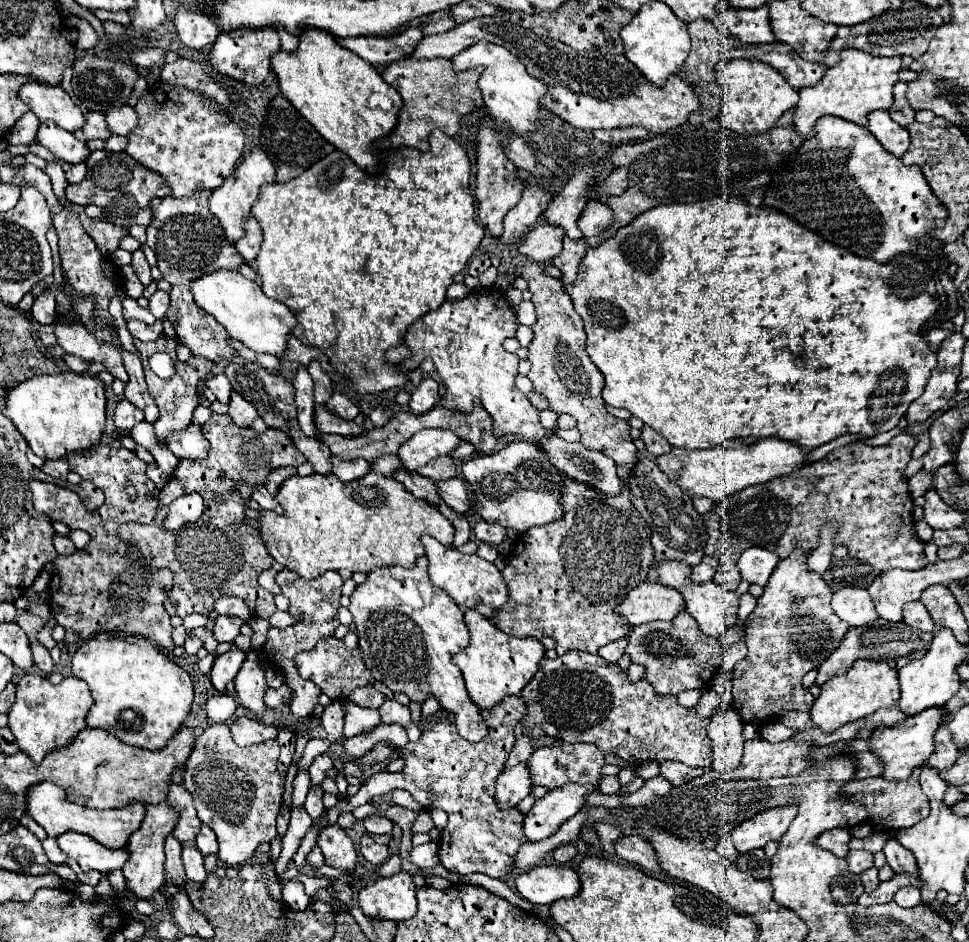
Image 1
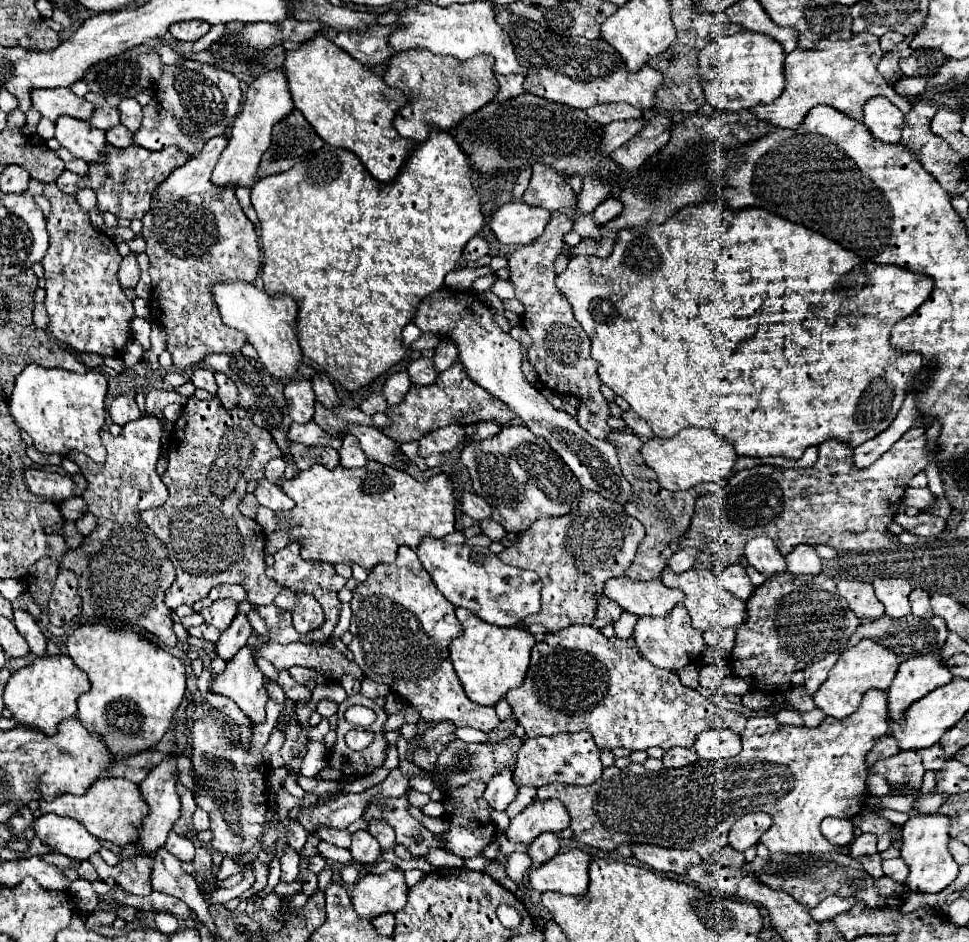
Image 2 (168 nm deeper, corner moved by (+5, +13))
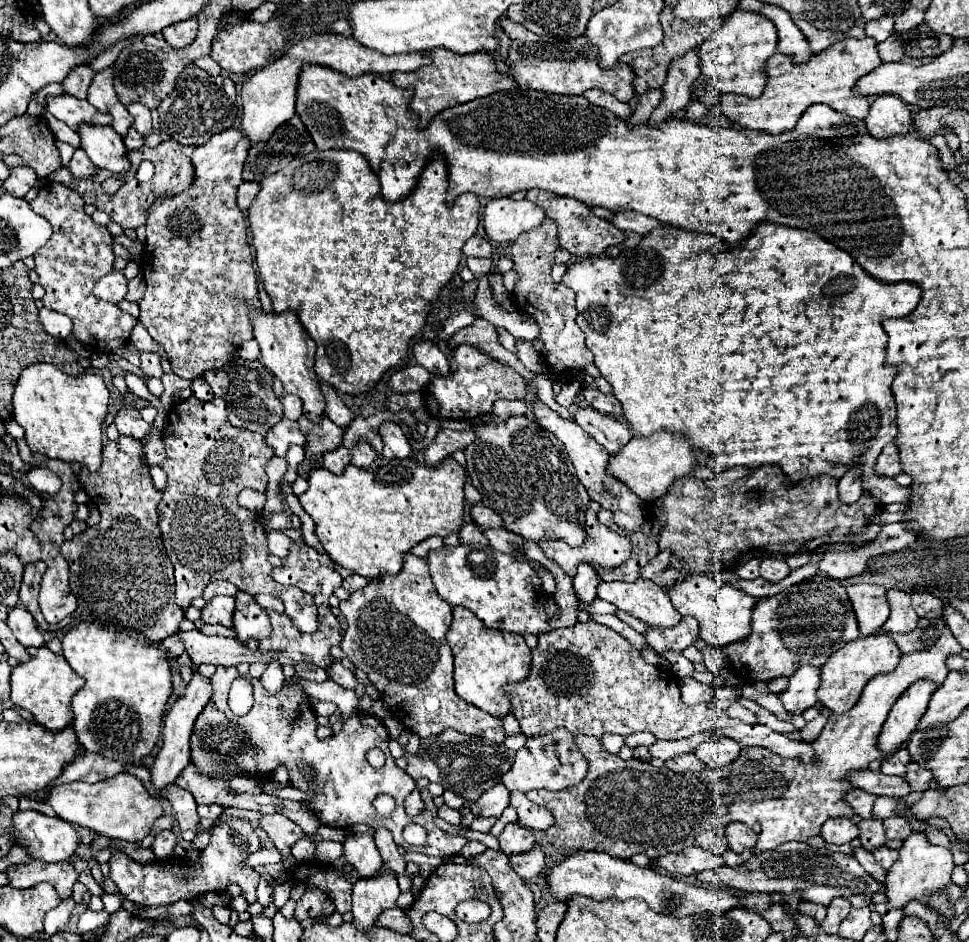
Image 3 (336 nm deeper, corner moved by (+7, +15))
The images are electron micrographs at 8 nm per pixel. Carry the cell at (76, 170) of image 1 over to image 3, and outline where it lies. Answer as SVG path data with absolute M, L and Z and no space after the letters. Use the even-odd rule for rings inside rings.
M76 149L76 153L72 155L72 159L68 163L68 169L78 179L86 179L86 177L90 177L90 175L94 175L98 171L98 167L92 165L92 161L88 159L88 155L82 149Z

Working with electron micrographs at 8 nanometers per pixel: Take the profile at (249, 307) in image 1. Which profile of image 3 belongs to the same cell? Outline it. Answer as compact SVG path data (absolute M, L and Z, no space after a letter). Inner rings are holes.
M252 305L246 307L250 323L254 327L254 339L260 343L260 351L262 351L262 363L268 367L268 371L272 375L276 375L286 393L294 393L302 399L304 403L304 415L308 419L318 421L320 415L324 413L324 397L320 393L320 383L318 377L314 381L314 351L316 345L312 341L312 337L306 333L306 329L302 327L298 315L294 311L284 311L284 313L266 313L264 309L256 309Z

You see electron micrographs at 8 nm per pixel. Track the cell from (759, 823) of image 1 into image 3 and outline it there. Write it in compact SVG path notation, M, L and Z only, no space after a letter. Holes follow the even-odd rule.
M730 823L726 827L726 837L728 845L732 851L740 853L746 847L754 847L758 841L758 829L756 827L746 827L744 823Z

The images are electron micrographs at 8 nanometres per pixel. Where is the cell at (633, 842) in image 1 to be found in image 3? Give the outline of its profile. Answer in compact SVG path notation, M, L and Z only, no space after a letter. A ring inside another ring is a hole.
M688 847L684 853L670 853L656 859L654 865L666 869L670 875L698 875L708 869L718 869L722 859L702 847Z

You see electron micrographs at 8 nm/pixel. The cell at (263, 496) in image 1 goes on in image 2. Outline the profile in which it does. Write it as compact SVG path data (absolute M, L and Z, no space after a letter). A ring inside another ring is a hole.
M260 479L254 495L256 495L256 499L258 499L258 503L260 503L262 507L272 509L274 513L276 513L276 511L294 509L294 501L292 501L282 489L278 489L276 485L270 485L266 479Z

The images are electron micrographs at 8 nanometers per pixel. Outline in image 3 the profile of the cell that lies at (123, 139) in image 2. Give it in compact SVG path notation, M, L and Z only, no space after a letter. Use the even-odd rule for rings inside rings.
M130 127L128 133L124 135L124 145L126 145L128 149L140 149L140 147L144 145L142 139L144 139L144 137L142 137L134 127Z

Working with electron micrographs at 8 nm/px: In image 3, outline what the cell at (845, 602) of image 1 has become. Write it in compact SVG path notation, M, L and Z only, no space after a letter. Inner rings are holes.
M848 585L846 593L854 607L862 635L870 635L884 625L890 615L884 585Z

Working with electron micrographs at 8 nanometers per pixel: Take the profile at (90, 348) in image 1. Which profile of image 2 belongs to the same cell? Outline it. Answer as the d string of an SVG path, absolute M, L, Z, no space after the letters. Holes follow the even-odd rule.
M46 183L44 197L52 209L46 217L50 247L40 261L46 279L46 311L50 317L50 333L78 353L96 353L116 357L132 339L130 321L134 307L118 285L116 273L122 257L114 241L90 225L88 213L78 205L76 195L62 193L56 183Z

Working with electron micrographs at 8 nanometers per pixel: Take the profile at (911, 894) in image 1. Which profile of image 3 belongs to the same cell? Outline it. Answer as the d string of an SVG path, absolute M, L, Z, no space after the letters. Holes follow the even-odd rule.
M884 845L884 847L880 847L880 849L874 851L874 857L876 857L878 865L882 865L882 867L888 871L888 869L896 863L896 859L898 859L898 851L892 851L892 849L888 849L888 847Z

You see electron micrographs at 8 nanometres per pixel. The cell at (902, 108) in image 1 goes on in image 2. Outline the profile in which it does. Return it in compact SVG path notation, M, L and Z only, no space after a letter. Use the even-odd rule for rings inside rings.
M906 35L904 41L902 41L898 47L894 47L892 51L886 51L882 63L878 63L878 71L886 77L888 85L892 85L892 83L898 79L898 75L902 73L900 67L898 67L898 61L904 59L904 57L908 57L908 55L912 53L912 49L910 49L910 41L912 41L912 39L914 39L914 35Z

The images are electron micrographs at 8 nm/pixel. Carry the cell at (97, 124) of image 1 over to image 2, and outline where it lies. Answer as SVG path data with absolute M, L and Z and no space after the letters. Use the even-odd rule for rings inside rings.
M88 93L86 99L96 105L96 111L94 111L92 119L90 119L90 125L92 125L92 127L98 127L98 129L108 131L110 127L120 125L120 111L118 111L118 109L112 109L112 107L106 103L106 99L102 99L100 95L94 95L94 93Z

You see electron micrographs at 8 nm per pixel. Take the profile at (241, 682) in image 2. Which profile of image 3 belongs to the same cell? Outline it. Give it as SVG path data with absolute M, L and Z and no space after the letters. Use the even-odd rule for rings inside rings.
M218 667L214 677L210 679L214 695L206 703L204 711L198 715L194 731L192 731L192 761L198 773L210 775L210 777L244 775L244 771L272 773L278 765L286 765L290 773L290 783L294 783L298 789L318 791L318 797L310 799L308 803L312 805L312 809L316 807L316 813L320 813L320 821L324 821L324 825L338 827L338 829L344 829L356 823L366 823L372 829L386 827L392 831L394 843L398 847L404 847L406 851L424 853L424 855L436 855L436 857L458 855L460 849L468 843L466 837L456 833L446 833L432 823L432 817L436 815L436 805L432 803L428 789L420 791L424 801L424 811L418 817L412 817L404 811L404 799L414 791L414 779L406 775L404 769L396 767L388 751L388 731L378 717L372 717L368 713L354 713L342 723L342 731L324 741L318 741L314 735L316 715L314 711L308 713L308 697L300 685L288 684L285 681L280 695L270 697L264 691L262 683L256 679L252 681L254 685L252 711L242 717L234 717L234 713L228 709L228 689L234 679L238 679L236 667ZM374 747L378 747L386 755L386 763L380 769L370 767L370 763L366 761L366 753ZM302 767L312 769L314 777L308 779L306 775L302 775L300 771ZM378 793L388 793L396 799L396 811L392 815L382 817L372 809L372 799ZM410 823L418 823L428 831L426 845L412 847L402 839L402 829Z

